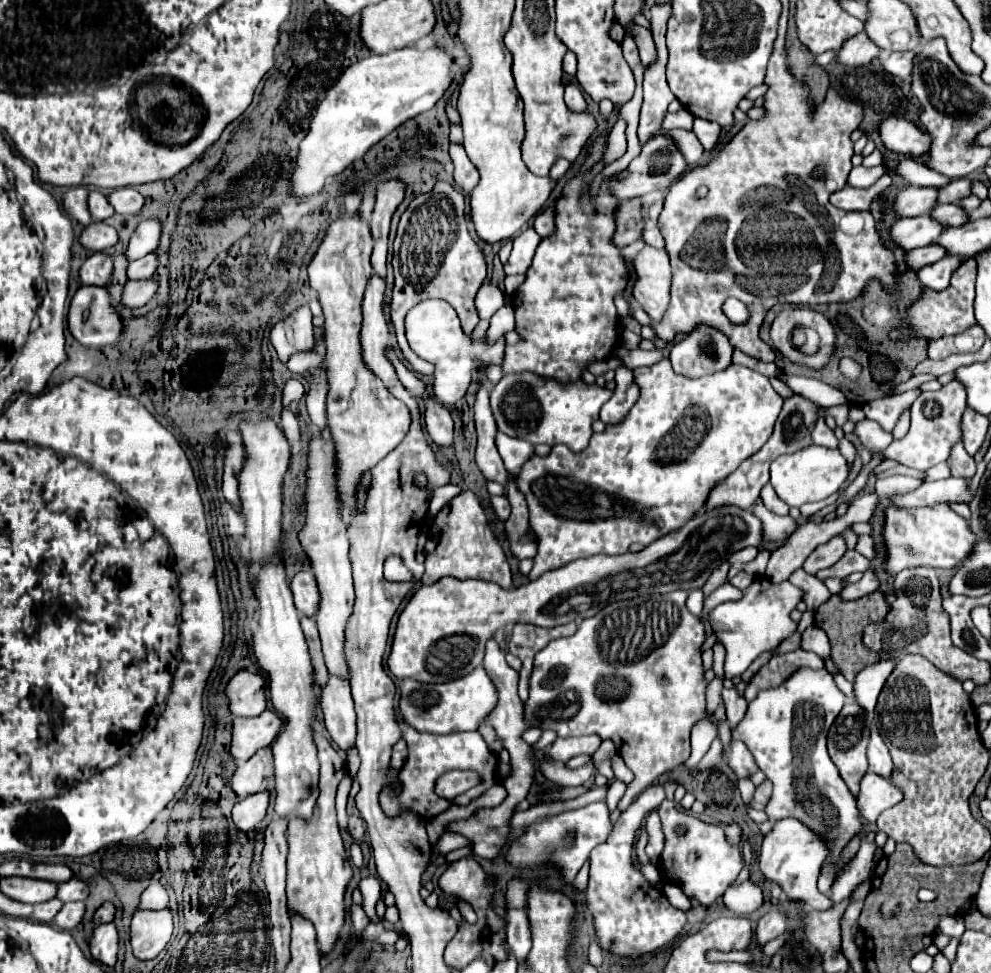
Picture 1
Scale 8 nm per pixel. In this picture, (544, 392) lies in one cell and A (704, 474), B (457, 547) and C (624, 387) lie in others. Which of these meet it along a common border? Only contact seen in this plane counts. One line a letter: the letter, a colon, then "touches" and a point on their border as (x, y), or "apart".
A: touches (572, 450)
B: apart
C: touches (604, 403)

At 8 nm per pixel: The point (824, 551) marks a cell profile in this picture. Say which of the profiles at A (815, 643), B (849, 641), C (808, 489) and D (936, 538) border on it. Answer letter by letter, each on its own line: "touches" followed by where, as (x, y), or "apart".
A: apart
B: apart
C: apart
D: apart

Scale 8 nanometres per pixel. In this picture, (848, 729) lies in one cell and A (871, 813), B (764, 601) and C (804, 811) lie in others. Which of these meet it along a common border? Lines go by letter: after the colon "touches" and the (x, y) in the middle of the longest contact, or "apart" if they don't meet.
A: touches (859, 785)
B: apart
C: touches (832, 759)

